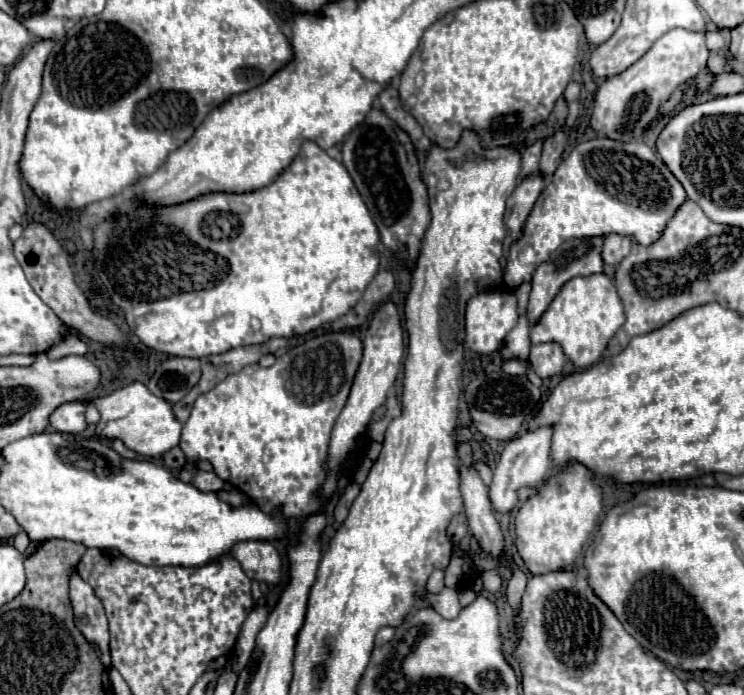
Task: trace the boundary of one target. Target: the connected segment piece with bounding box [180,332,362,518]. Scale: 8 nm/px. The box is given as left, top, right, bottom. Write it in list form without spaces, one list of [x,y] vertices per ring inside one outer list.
[[[318,332],[318,334],[306,336],[302,340],[302,344],[294,346],[292,352],[286,352],[284,356],[280,356],[276,360],[276,364],[270,366],[270,368],[262,368],[258,364],[252,364],[252,366],[246,366],[238,374],[230,374],[214,390],[198,396],[198,400],[194,402],[192,414],[190,414],[188,422],[184,424],[184,434],[180,436],[182,452],[186,454],[186,458],[190,462],[194,462],[194,460],[208,460],[214,466],[214,472],[224,482],[230,482],[234,488],[244,492],[254,504],[260,506],[260,510],[276,510],[276,506],[280,506],[280,510],[284,510],[284,518],[310,516],[312,512],[316,512],[320,508],[320,502],[316,500],[316,490],[320,488],[320,484],[326,478],[324,462],[326,462],[326,448],[328,448],[328,440],[330,440],[330,430],[332,430],[338,414],[342,412],[342,406],[346,404],[346,396],[350,392],[352,378],[354,378],[354,374],[358,370],[358,364],[360,364],[360,354],[362,354],[362,342],[360,342],[360,338],[356,334],[352,334],[352,332]]]

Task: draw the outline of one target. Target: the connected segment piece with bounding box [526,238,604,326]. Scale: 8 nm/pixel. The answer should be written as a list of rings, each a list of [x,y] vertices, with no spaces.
[[[574,238],[574,240],[566,240],[546,262],[542,262],[534,270],[532,292],[530,292],[530,300],[528,300],[528,312],[526,312],[530,326],[534,326],[542,318],[542,314],[548,310],[548,306],[552,304],[556,294],[560,292],[560,288],[568,280],[572,280],[576,276],[592,276],[592,274],[602,272],[602,268],[604,268],[604,262],[600,258],[602,242],[604,242],[604,238],[582,238],[582,240]]]

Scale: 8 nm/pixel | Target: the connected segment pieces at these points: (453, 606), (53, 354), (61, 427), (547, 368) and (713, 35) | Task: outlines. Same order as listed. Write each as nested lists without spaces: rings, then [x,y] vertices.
[[[444,588],[440,594],[428,594],[426,600],[442,618],[448,618],[448,620],[456,618],[456,614],[460,614],[462,610],[462,606],[458,604],[458,594],[452,588]]]
[[[66,336],[60,344],[52,346],[48,352],[46,352],[50,358],[64,358],[64,356],[70,356],[70,354],[80,354],[84,356],[86,354],[86,344],[82,338],[78,336]]]
[[[66,402],[50,414],[50,426],[56,432],[68,432],[68,434],[82,432],[86,428],[84,410],[86,410],[84,402]]]
[[[538,344],[530,350],[530,362],[540,378],[552,378],[562,372],[566,356],[558,344]]]
[[[708,32],[706,34],[706,46],[708,46],[708,50],[722,50],[724,44],[726,44],[726,40],[724,40],[724,36],[720,32]]]

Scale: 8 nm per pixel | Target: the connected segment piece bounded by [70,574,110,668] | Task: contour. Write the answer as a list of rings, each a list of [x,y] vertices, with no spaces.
[[[78,574],[70,578],[70,602],[74,608],[74,622],[84,638],[96,648],[102,664],[110,666],[108,652],[108,620],[104,614],[104,606],[100,598],[94,594],[92,586],[88,586]]]

